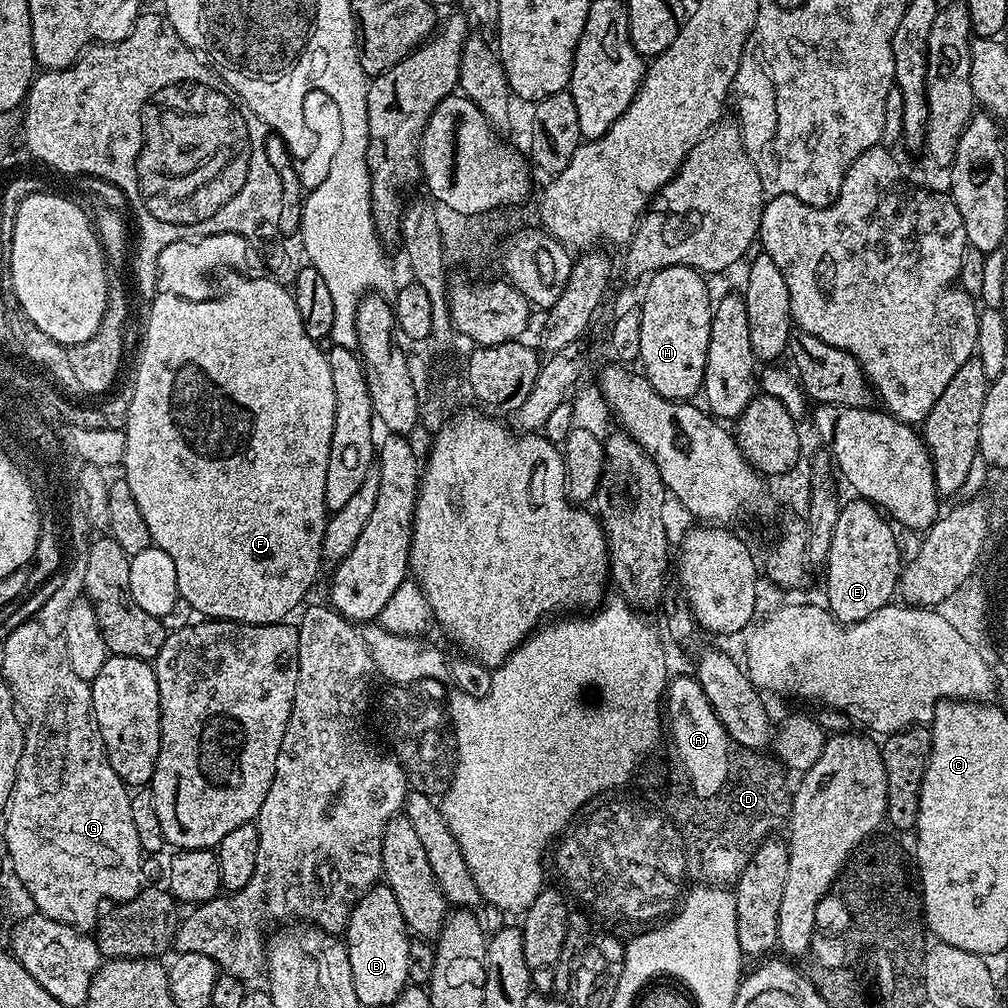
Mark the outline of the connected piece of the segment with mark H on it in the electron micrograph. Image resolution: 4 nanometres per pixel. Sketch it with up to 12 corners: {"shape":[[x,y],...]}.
{"shape":[[703,275],[647,277],[642,375],[662,398],[704,387],[713,297]]}

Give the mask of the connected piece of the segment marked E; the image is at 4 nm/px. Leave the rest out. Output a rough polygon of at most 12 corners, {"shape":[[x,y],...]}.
{"shape":[[870,500],[841,507],[826,607],[847,626],[897,595],[902,559]]}

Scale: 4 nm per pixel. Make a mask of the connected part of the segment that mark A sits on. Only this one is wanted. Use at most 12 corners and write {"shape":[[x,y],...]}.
{"shape":[[673,675],[662,701],[698,792],[724,778],[726,726],[695,675]]}

